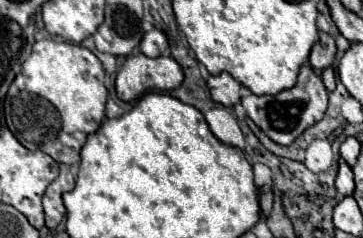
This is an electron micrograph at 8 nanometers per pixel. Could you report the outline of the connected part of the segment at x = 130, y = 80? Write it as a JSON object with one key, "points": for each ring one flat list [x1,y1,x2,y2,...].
{"points":[[144,53,130,55,122,63,116,77,116,93,122,101,134,101,146,91,170,91,184,79,182,67,172,57,144,57]]}

